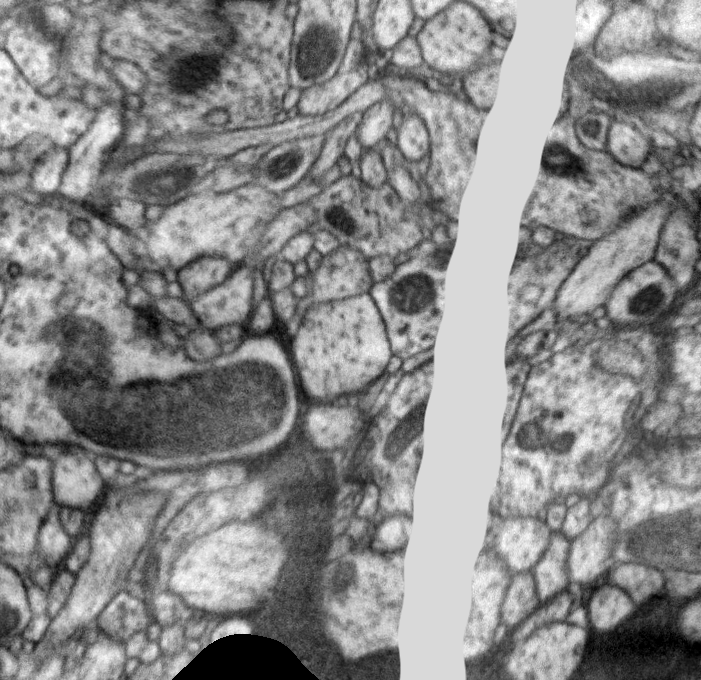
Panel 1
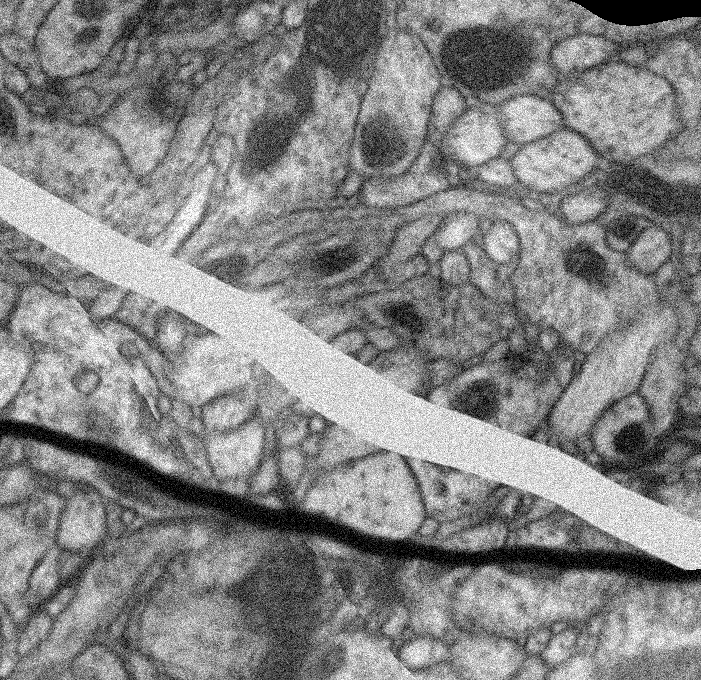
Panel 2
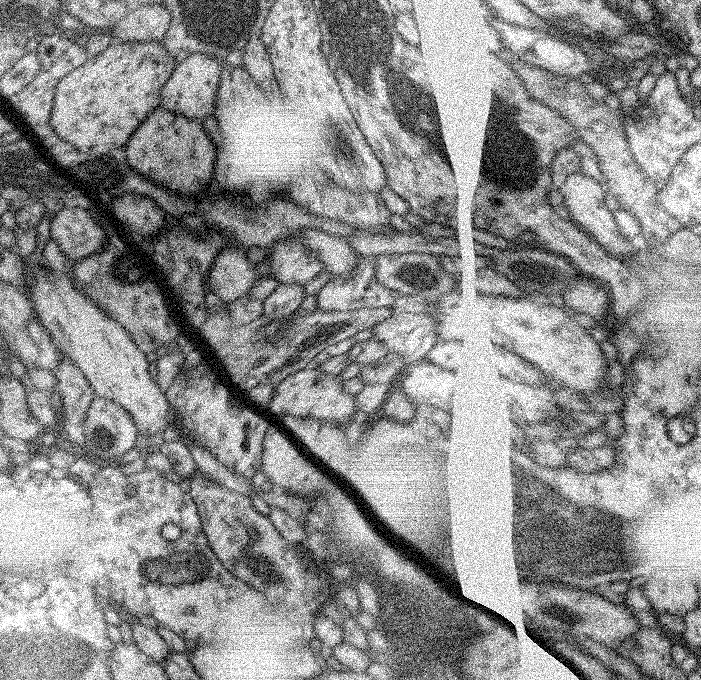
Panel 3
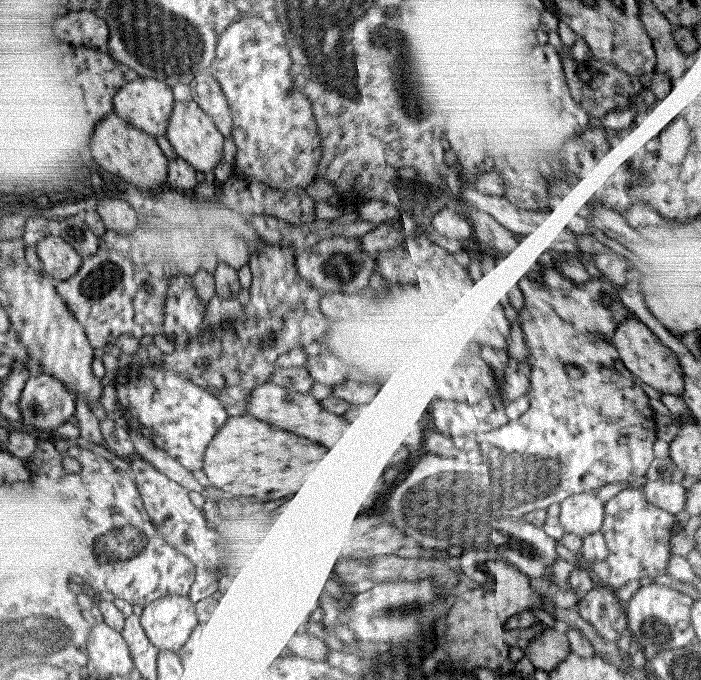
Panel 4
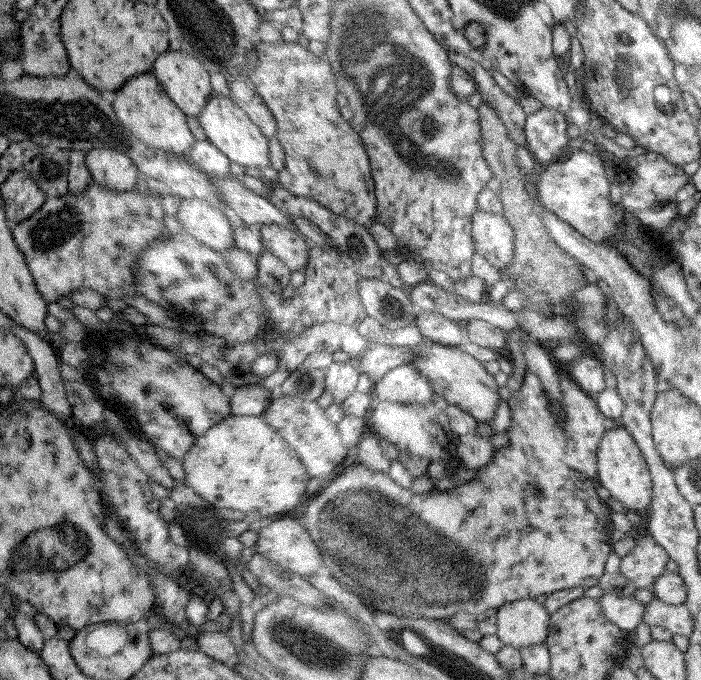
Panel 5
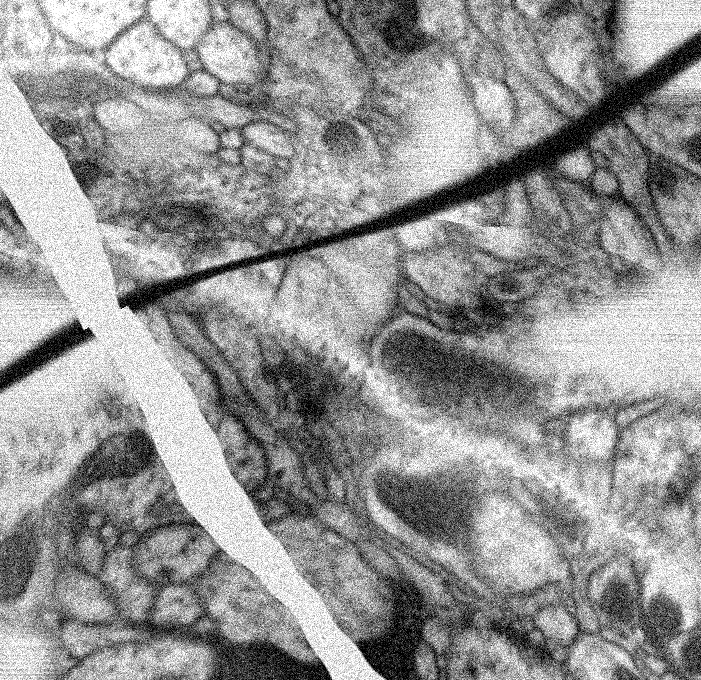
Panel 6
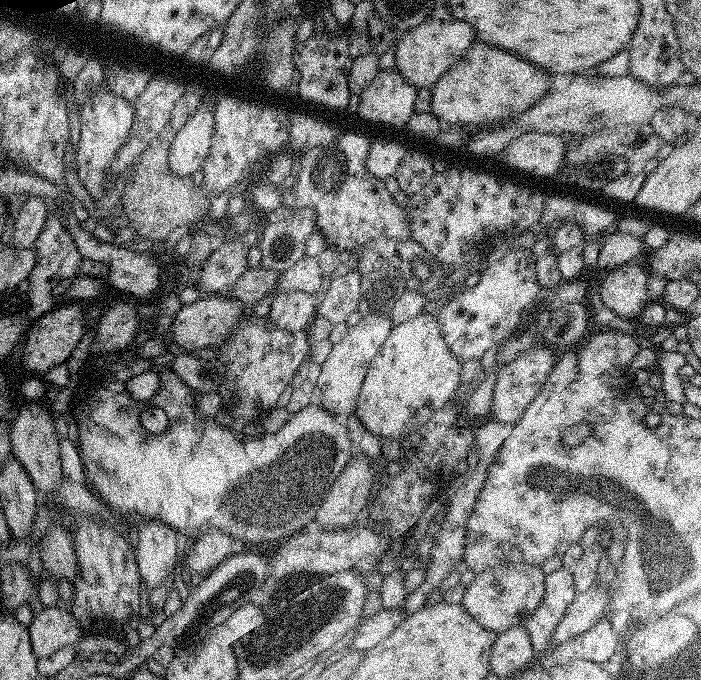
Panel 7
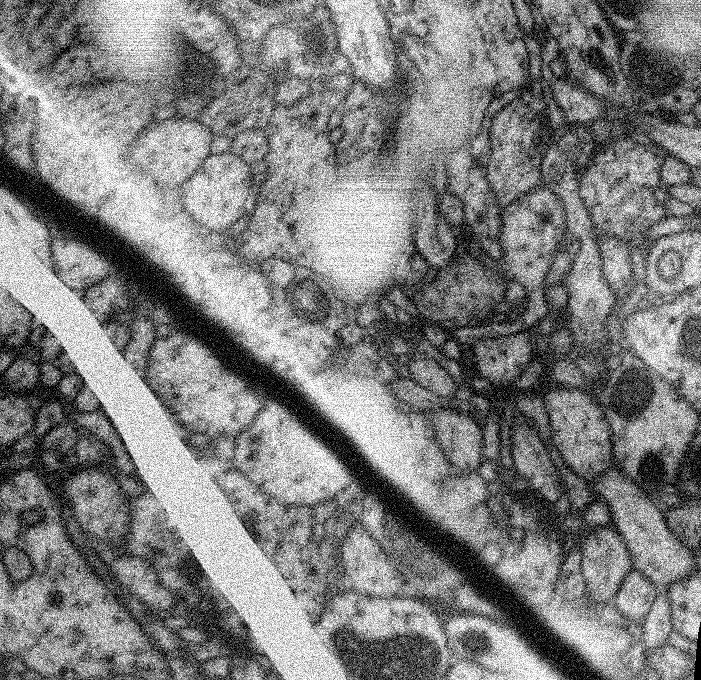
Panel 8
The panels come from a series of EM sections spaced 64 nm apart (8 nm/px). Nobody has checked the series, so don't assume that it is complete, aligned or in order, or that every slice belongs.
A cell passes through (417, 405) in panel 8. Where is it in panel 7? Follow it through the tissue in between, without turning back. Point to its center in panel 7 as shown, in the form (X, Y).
(255, 285)

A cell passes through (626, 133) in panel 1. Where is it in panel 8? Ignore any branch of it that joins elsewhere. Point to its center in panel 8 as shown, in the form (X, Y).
(80, 268)

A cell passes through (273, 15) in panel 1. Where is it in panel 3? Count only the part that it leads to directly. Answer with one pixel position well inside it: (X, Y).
(429, 140)

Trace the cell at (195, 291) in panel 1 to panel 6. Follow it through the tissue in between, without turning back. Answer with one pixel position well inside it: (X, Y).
(416, 230)

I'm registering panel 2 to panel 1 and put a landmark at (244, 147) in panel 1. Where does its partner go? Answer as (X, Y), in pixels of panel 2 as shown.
(298, 232)

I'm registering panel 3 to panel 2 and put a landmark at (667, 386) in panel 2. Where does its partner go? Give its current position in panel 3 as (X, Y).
(66, 391)

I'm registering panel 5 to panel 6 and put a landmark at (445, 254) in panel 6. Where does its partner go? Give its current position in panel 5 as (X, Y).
(423, 403)

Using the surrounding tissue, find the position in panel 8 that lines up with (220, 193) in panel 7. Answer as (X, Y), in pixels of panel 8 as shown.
(413, 300)

